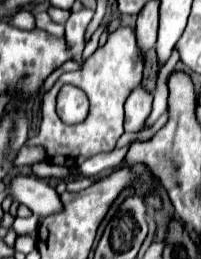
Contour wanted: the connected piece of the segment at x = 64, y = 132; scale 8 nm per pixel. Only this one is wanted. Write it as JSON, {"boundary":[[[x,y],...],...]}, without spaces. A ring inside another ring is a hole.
{"boundary":[[[118,27],[108,35],[108,41],[98,47],[82,65],[82,69],[64,73],[60,79],[54,83],[50,91],[44,93],[42,101],[42,125],[38,135],[30,137],[26,141],[28,147],[44,147],[46,151],[46,161],[52,165],[64,165],[68,169],[78,169],[86,159],[102,153],[102,151],[112,151],[122,137],[124,129],[124,103],[128,95],[140,85],[142,81],[142,67],[144,67],[144,57],[138,53],[136,47],[136,35],[130,27]],[[62,85],[76,85],[80,87],[88,99],[90,99],[90,113],[82,123],[76,125],[66,125],[54,111],[54,101]]]}

